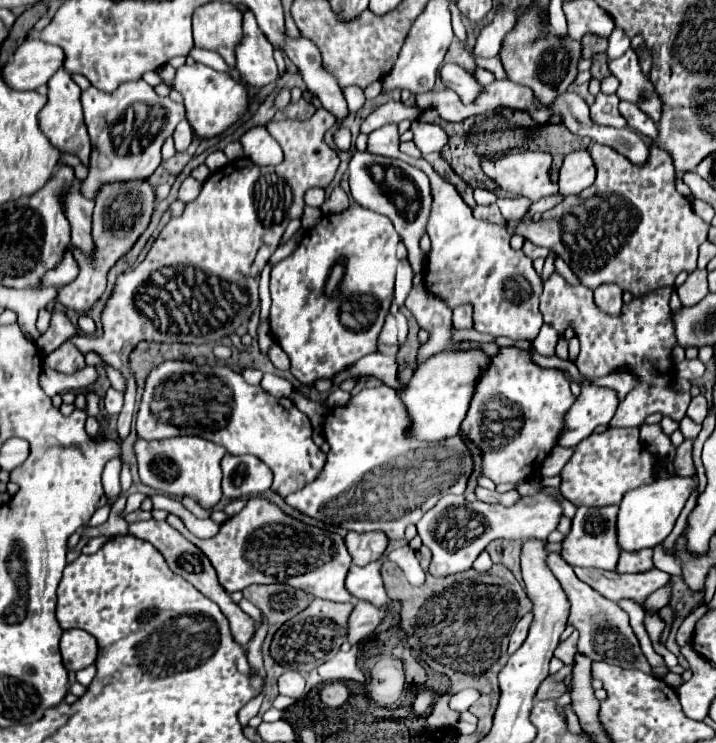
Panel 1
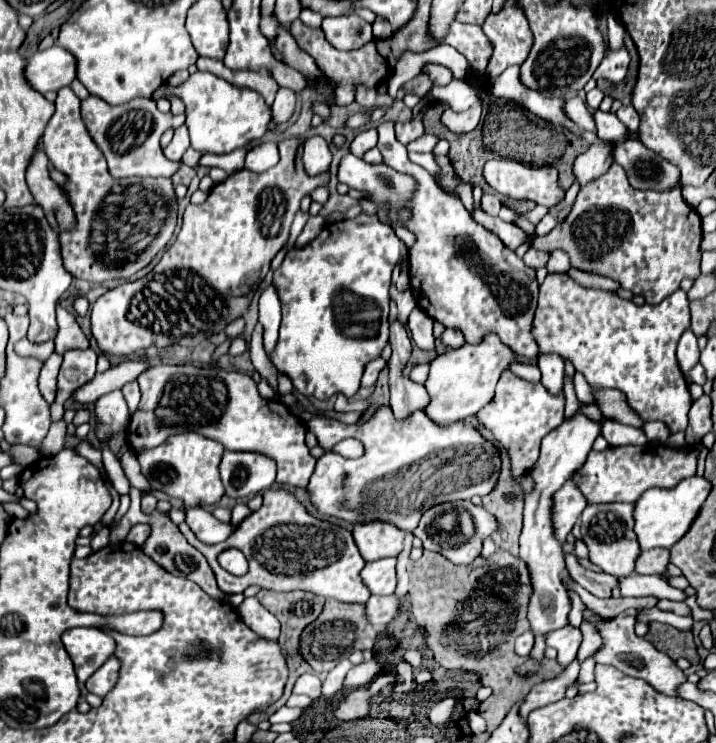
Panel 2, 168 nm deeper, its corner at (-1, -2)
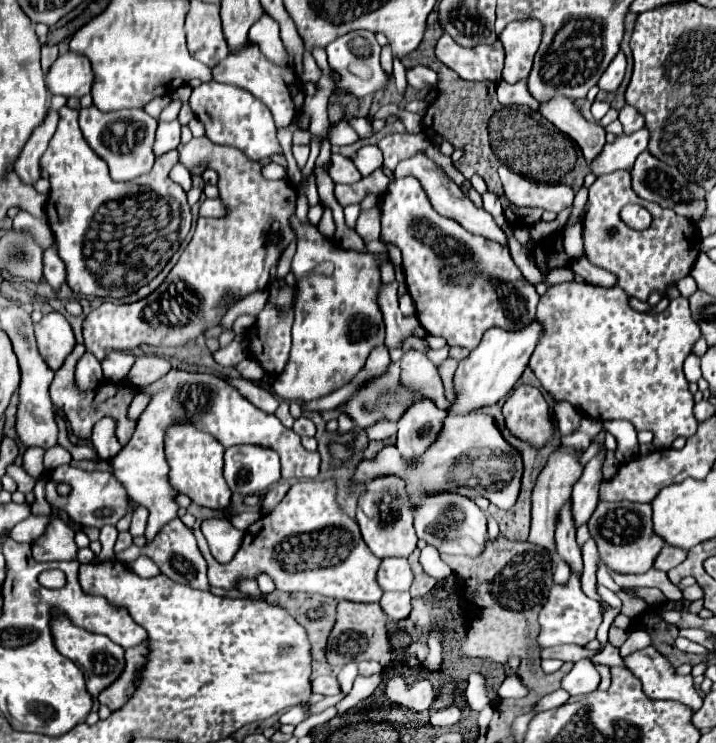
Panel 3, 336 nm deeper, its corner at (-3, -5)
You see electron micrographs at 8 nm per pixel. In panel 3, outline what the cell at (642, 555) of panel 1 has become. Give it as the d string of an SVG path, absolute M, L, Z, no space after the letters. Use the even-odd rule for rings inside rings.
M666 545L666 547L660 551L654 567L660 569L660 571L670 571L672 567L680 565L680 563L686 559L686 553L688 553L686 549L676 549L674 545Z

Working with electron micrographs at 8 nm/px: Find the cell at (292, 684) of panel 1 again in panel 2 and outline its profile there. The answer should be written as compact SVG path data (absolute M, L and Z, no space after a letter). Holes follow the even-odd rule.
M302 674L296 680L292 694L306 694L310 698L318 698L320 696L320 688L322 688L322 682L320 682L320 678L316 674Z

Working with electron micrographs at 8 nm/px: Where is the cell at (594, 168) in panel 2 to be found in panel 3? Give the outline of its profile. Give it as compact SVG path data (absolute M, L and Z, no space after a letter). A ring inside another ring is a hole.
M644 127L636 133L616 137L614 143L606 143L602 153L598 155L598 161L594 161L594 165L590 165L592 173L602 175L602 173L618 171L618 169L630 169L634 165L636 157L642 151L646 151L648 139L650 139L650 131Z

